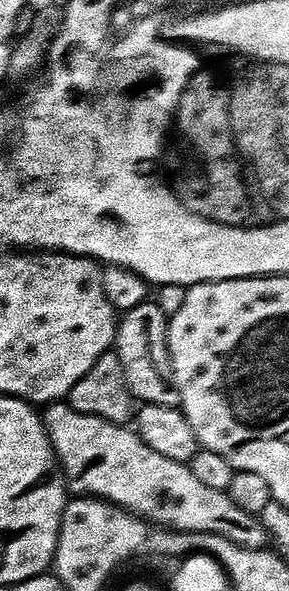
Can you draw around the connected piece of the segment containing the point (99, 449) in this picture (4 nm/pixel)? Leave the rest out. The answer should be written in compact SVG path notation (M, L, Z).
M67 401L48 404L40 417L65 476L65 486L74 496L106 499L171 531L215 533L244 547L265 547L270 542L258 516L239 509L228 491L210 489L204 481L198 481L188 463L171 461L171 457L151 449L132 426L79 413Z

